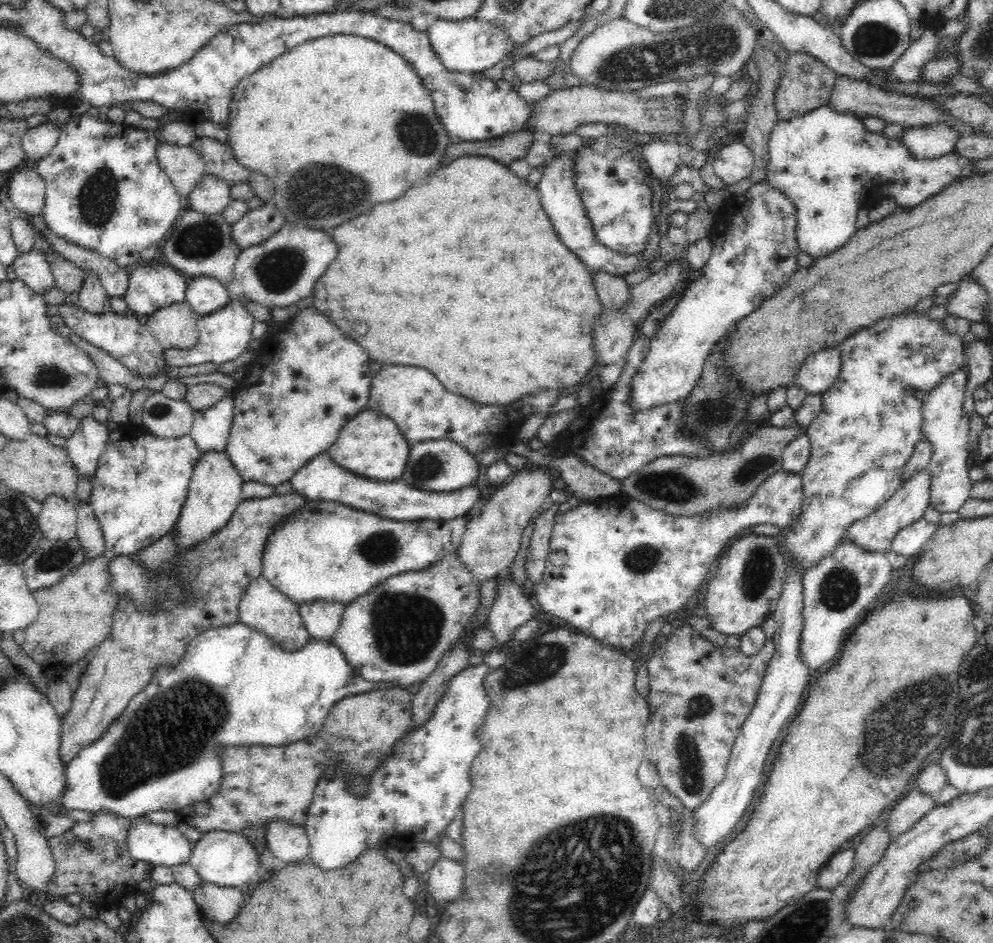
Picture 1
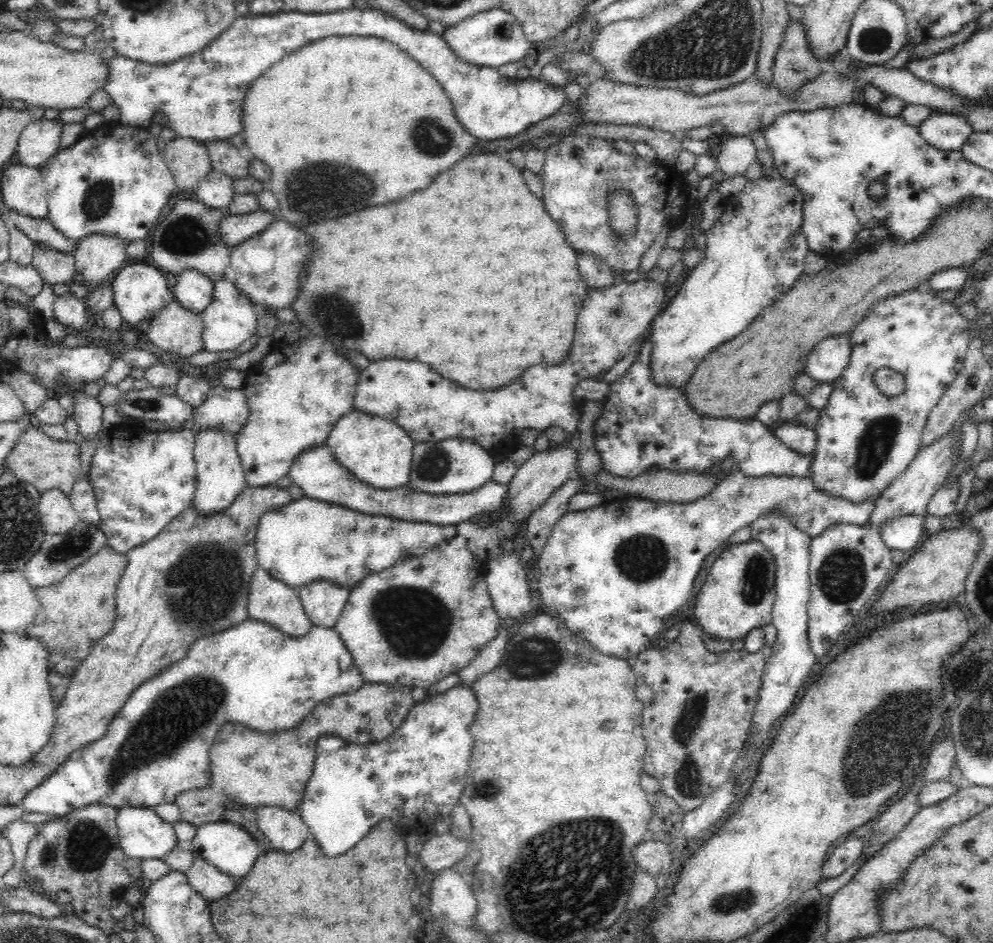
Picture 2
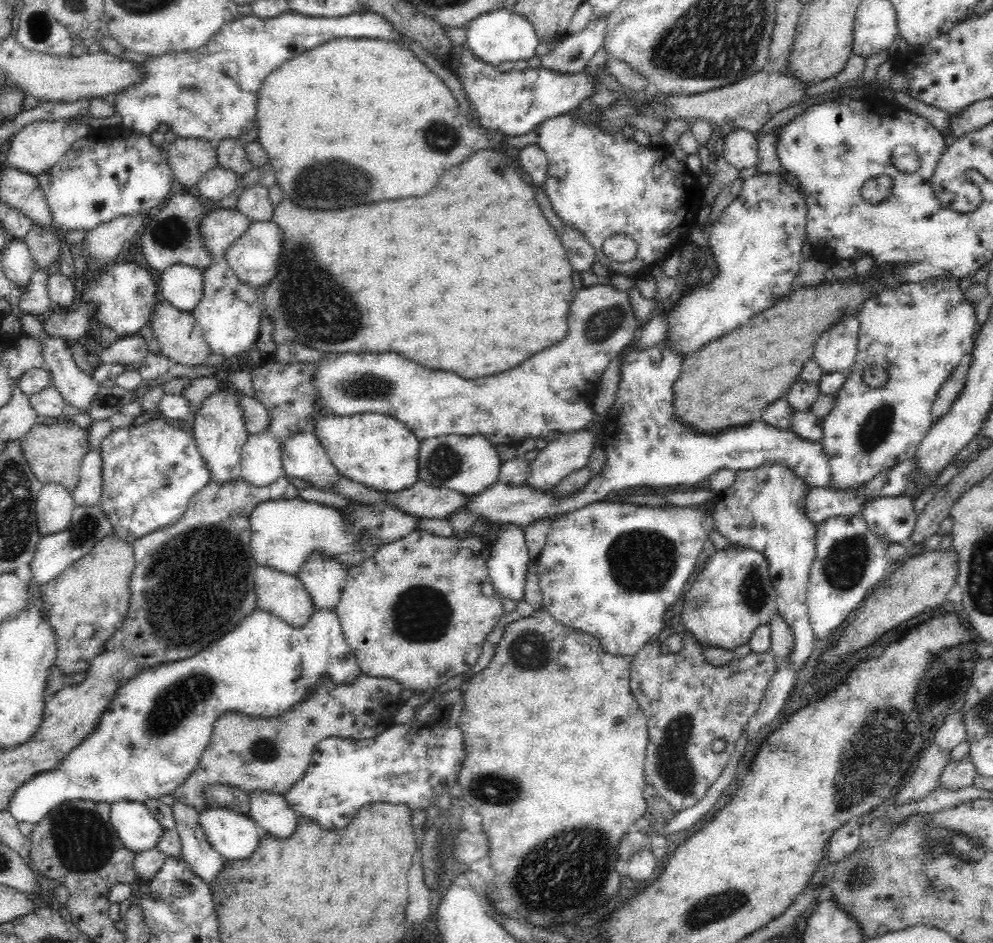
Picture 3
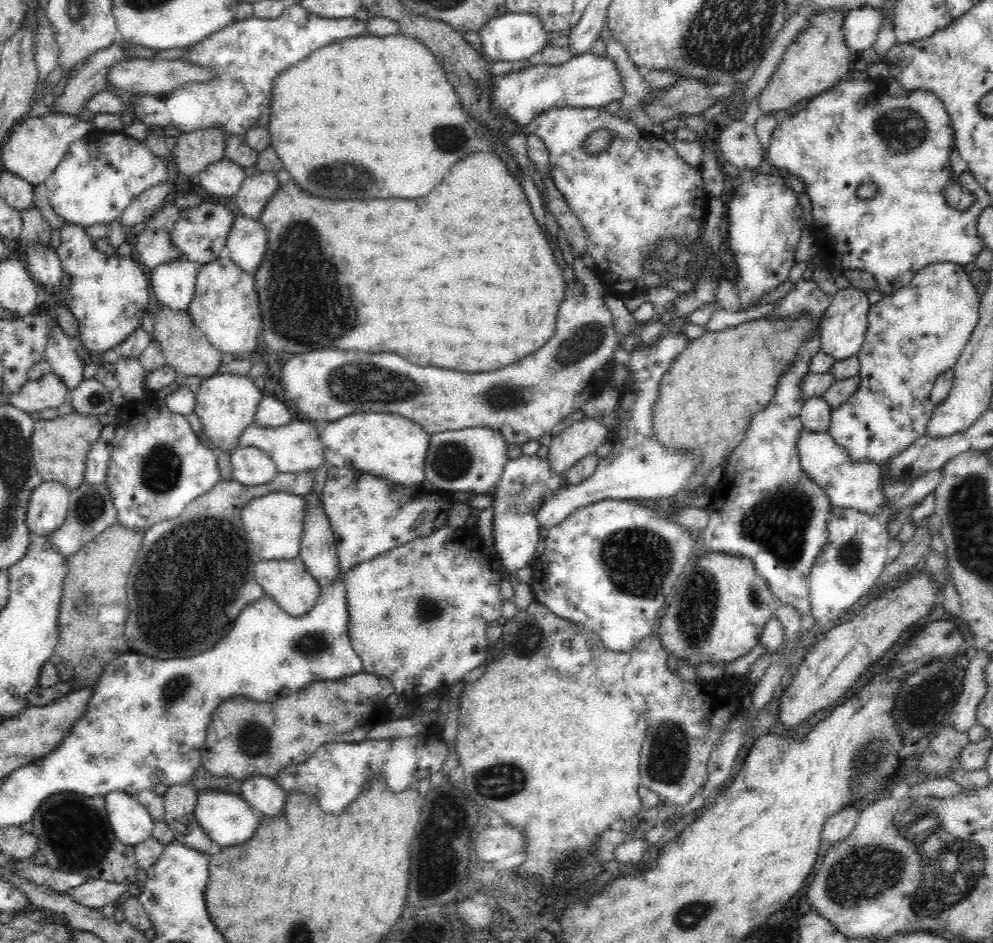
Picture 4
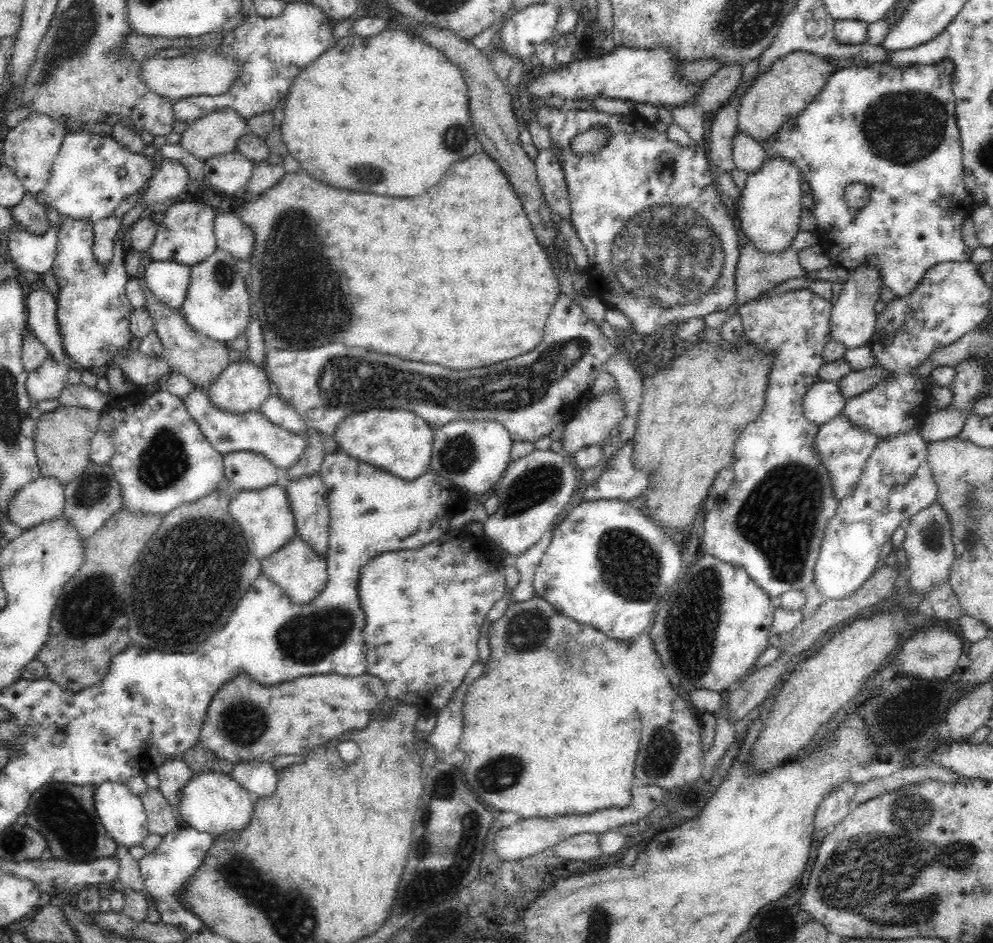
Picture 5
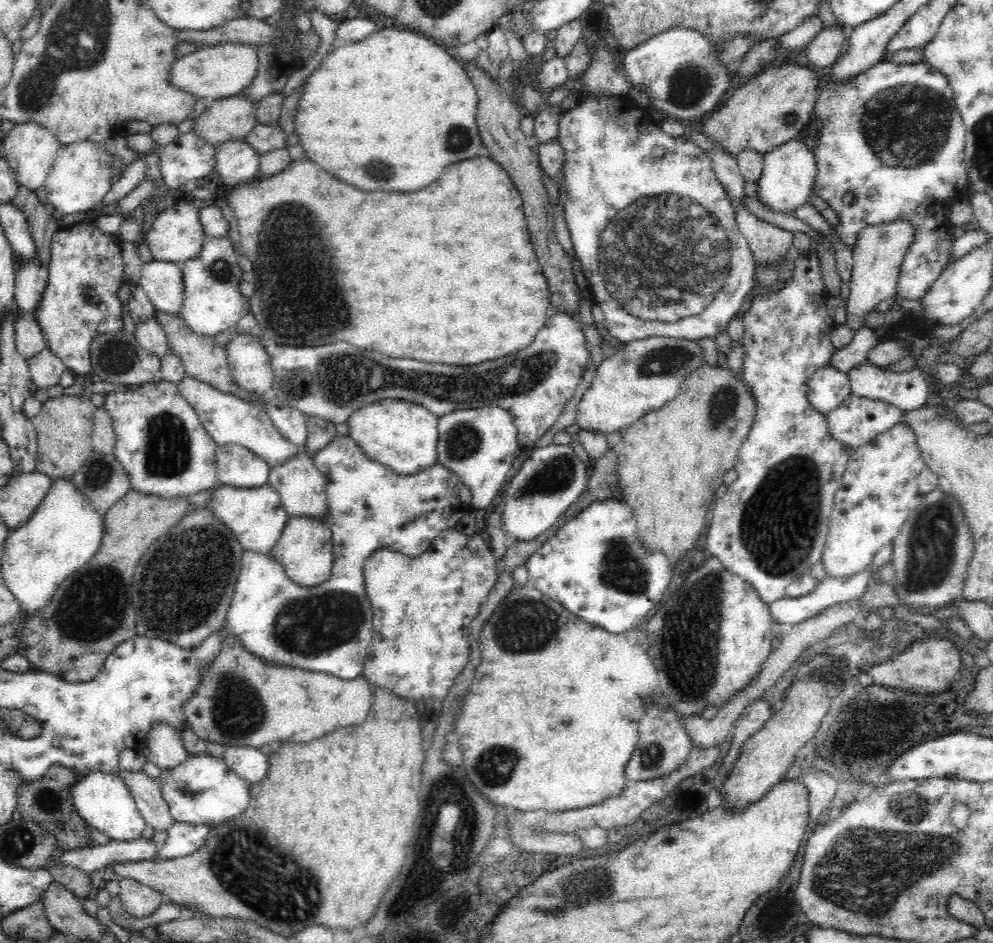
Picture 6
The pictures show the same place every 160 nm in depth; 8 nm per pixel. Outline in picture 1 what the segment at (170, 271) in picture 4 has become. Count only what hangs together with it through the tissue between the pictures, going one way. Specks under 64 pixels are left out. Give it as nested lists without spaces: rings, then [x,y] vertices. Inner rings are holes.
[[[199,276],[188,283],[185,302],[203,317],[229,305],[233,293],[233,287],[222,284],[218,279]]]

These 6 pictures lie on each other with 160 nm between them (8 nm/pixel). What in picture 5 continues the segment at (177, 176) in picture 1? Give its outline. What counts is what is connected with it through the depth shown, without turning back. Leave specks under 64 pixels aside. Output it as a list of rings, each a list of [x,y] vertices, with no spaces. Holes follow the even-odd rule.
[[[234,110],[212,111],[187,126],[179,144],[193,157],[206,161],[234,151],[237,141],[247,133],[247,122]]]

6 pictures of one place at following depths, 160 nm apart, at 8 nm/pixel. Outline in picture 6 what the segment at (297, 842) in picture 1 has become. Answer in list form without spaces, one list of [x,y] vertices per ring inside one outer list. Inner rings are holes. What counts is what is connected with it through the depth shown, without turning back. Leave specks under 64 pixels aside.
[[[231,747],[224,749],[225,763],[248,786],[264,781],[268,774],[268,757],[254,747]]]

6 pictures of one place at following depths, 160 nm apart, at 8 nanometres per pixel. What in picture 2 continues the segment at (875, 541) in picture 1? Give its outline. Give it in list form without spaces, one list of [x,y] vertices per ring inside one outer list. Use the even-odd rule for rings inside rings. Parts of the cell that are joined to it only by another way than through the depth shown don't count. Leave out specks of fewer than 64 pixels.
[[[958,420],[954,428],[941,439],[931,445],[926,445],[923,449],[919,449],[908,468],[894,480],[892,485],[886,488],[884,493],[876,498],[874,508],[872,508],[870,516],[868,516],[868,520],[864,522],[864,527],[881,532],[881,526],[892,517],[924,516],[927,513],[929,500],[937,490],[940,490],[942,482],[945,481],[950,468],[953,467],[950,458],[954,456],[954,448],[958,448],[960,440],[960,424]]]

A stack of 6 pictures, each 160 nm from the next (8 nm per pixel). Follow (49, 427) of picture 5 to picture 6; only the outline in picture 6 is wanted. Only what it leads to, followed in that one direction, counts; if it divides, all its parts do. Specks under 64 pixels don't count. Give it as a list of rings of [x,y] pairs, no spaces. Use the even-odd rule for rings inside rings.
[[[62,395],[50,398],[31,419],[37,430],[36,470],[47,474],[51,479],[70,479],[93,453],[91,436],[93,433],[94,413],[97,409],[91,399],[82,396]]]

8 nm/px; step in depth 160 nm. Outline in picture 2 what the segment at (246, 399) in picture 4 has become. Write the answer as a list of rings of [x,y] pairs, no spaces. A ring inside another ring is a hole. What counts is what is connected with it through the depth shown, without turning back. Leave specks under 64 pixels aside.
[[[204,429],[195,435],[196,488],[191,502],[195,514],[209,517],[225,511],[247,487],[235,446],[234,435],[220,429]]]

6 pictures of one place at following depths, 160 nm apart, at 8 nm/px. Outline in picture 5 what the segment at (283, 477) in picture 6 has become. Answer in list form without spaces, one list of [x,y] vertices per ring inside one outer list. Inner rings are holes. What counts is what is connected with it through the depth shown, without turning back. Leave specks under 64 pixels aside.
[[[320,475],[288,481],[286,492],[298,537],[327,560],[330,515],[327,490]]]

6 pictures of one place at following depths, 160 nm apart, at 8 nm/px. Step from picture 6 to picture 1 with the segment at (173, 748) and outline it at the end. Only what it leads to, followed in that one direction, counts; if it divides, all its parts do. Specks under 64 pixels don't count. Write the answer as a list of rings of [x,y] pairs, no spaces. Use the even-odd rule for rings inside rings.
[[[202,881],[193,892],[203,918],[220,925],[234,920],[242,908],[242,890],[240,888],[218,887]]]

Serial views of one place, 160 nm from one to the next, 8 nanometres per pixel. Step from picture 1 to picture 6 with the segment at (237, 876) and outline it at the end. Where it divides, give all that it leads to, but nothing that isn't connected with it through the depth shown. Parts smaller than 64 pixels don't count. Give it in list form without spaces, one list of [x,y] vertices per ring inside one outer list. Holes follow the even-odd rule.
[[[188,755],[181,765],[164,771],[159,784],[175,822],[212,827],[242,814],[250,802],[250,786],[246,781],[238,777],[225,761],[208,755]]]

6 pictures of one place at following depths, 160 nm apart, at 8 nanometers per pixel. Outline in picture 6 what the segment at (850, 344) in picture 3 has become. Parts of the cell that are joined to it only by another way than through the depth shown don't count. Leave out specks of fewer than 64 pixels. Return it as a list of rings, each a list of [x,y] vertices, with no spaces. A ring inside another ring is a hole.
[[[892,221],[862,230],[853,249],[853,266],[849,282],[849,296],[846,298],[846,321],[854,334],[864,328],[867,315],[876,309],[882,300],[891,300],[895,296],[900,262],[904,252],[914,242],[915,229],[908,221]]]

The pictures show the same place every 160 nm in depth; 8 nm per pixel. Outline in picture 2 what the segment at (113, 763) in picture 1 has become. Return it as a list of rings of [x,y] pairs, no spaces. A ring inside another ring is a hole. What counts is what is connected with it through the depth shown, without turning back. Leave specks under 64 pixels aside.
[[[246,619],[236,626],[222,630],[222,632],[198,638],[190,646],[186,657],[163,670],[158,676],[142,683],[130,694],[120,714],[109,725],[104,738],[99,738],[97,741],[75,750],[70,758],[64,764],[61,764],[40,786],[26,794],[20,802],[24,805],[25,812],[38,812],[38,814],[42,812],[42,814],[55,814],[63,817],[74,809],[93,804],[113,806],[115,809],[128,807],[148,807],[152,809],[157,804],[172,804],[179,794],[194,789],[205,789],[210,784],[212,773],[210,772],[209,750],[222,726],[242,725],[262,734],[283,733],[297,727],[314,712],[316,706],[320,706],[320,703],[341,694],[350,694],[360,690],[366,683],[364,677],[361,670],[353,663],[350,651],[345,648],[335,629],[312,626],[310,632],[307,633],[302,638],[291,638],[265,622]]]

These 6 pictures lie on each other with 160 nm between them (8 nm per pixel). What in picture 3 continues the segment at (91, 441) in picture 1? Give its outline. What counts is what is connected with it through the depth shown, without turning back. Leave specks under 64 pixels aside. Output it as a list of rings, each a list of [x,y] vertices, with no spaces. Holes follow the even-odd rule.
[[[70,343],[42,345],[44,367],[52,372],[52,386],[58,389],[65,403],[74,405],[78,413],[89,415],[89,406],[101,384],[81,371],[72,358]]]

